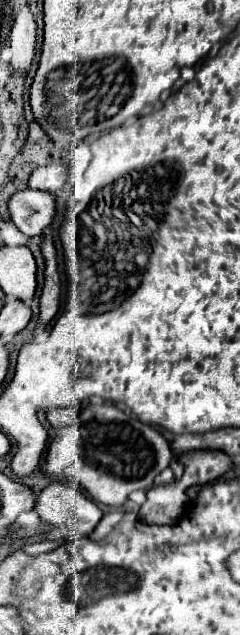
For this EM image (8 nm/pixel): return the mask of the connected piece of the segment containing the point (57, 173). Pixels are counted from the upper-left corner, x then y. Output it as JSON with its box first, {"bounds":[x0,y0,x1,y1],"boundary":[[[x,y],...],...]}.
{"bounds":[29,163,69,195],"boundary":[[[51,163],[51,165],[39,167],[31,173],[29,187],[57,195],[57,193],[61,193],[67,179],[69,179],[69,167],[65,163]]]}

